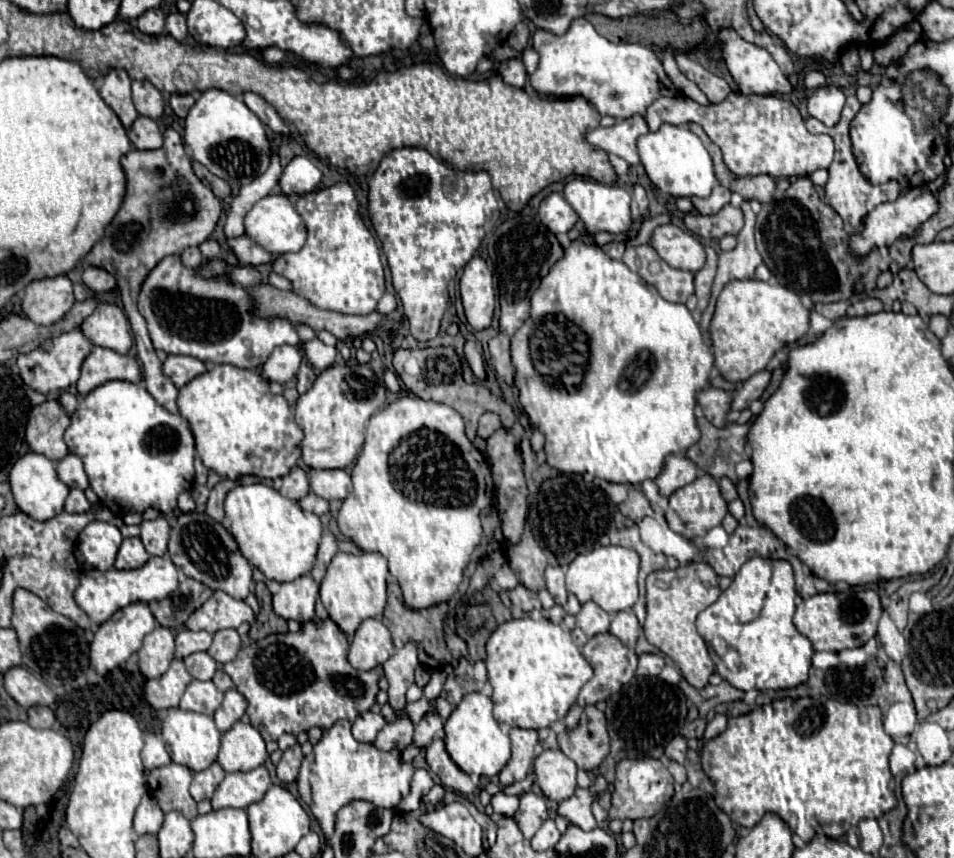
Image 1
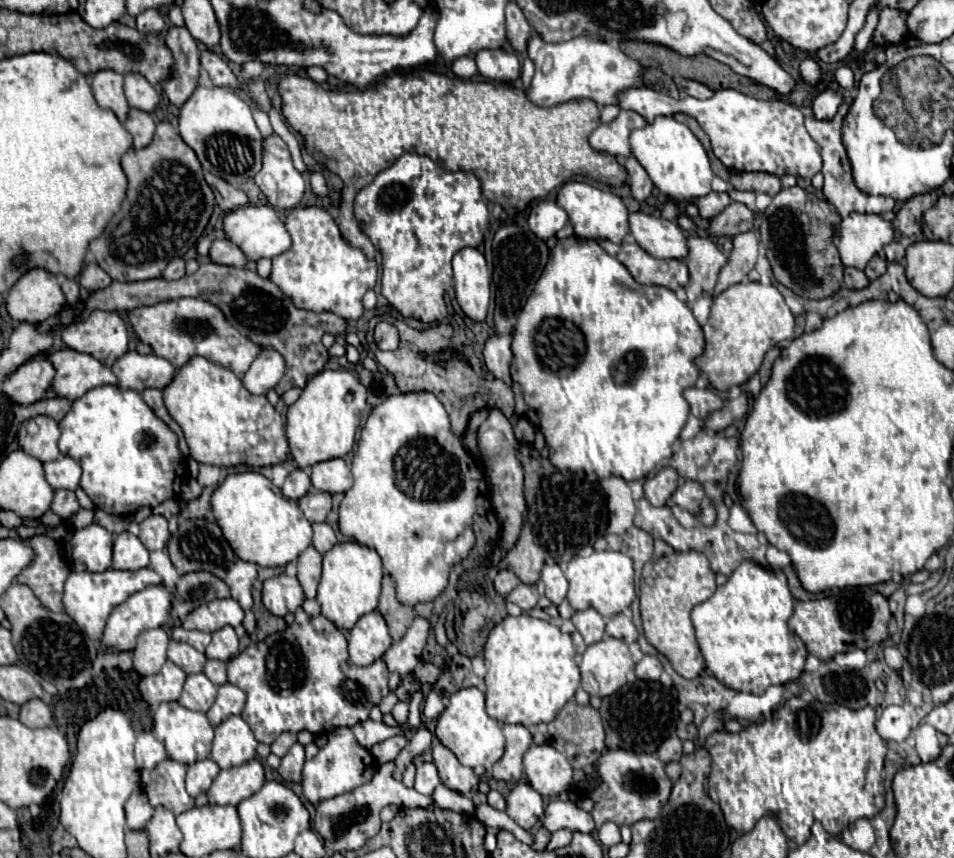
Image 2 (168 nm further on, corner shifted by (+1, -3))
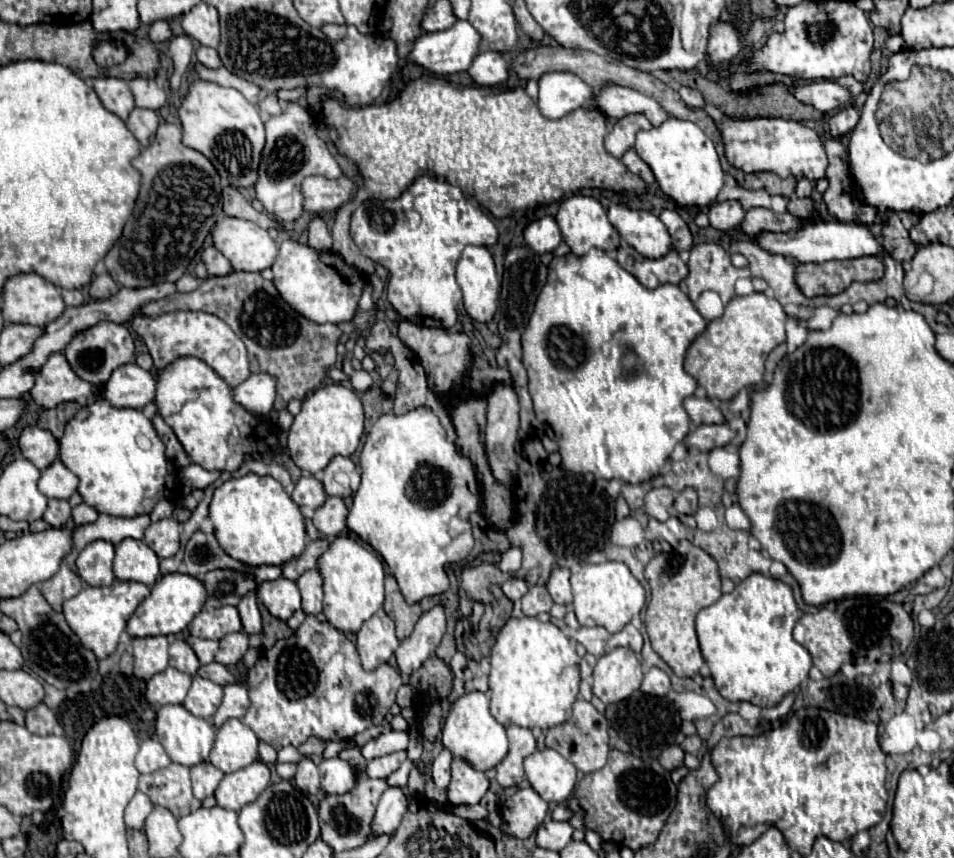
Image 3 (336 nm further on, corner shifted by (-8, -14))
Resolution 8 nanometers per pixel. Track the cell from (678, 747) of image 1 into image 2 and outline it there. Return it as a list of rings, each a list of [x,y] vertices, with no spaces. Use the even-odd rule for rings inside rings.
[[[668,737],[656,751],[658,759],[662,763],[670,763],[670,761],[680,761],[682,757],[682,741],[680,737]]]

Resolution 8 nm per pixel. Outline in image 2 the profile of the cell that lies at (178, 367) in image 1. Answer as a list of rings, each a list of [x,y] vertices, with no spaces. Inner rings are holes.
[[[128,351],[112,365],[112,371],[120,379],[122,389],[134,389],[140,393],[146,387],[166,389],[178,369],[168,359]]]

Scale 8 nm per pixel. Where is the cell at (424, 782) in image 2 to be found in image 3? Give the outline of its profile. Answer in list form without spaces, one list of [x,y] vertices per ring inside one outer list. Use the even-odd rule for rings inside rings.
[[[443,748],[441,754],[431,764],[433,780],[435,780],[435,784],[441,790],[447,790],[447,786],[449,786],[449,780],[451,780],[451,760],[453,760],[453,754],[447,748]]]

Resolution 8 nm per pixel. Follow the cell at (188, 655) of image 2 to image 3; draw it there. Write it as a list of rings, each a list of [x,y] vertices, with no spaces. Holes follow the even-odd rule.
[[[175,638],[169,646],[169,666],[193,676],[201,664],[199,664],[193,648],[185,640]]]

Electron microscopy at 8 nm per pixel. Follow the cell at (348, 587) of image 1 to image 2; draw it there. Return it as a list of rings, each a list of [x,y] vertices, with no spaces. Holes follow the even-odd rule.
[[[348,541],[334,545],[328,553],[324,553],[322,563],[322,579],[318,585],[316,601],[322,605],[322,615],[328,617],[338,629],[350,631],[356,621],[376,611],[380,597],[380,581],[382,581],[382,561],[374,549],[368,549],[360,543]]]

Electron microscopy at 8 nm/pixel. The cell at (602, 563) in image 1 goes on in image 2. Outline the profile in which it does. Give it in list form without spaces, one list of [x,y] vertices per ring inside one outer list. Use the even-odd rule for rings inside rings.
[[[601,535],[595,541],[594,545],[589,548],[593,552],[589,553],[589,548],[580,549],[578,557],[574,557],[564,575],[570,583],[570,591],[568,591],[568,601],[576,611],[584,611],[588,607],[594,607],[596,611],[600,611],[604,617],[612,617],[622,613],[626,607],[630,607],[630,603],[636,597],[636,589],[634,589],[634,565],[632,559],[620,551],[612,551],[608,549],[608,539],[606,535]]]

